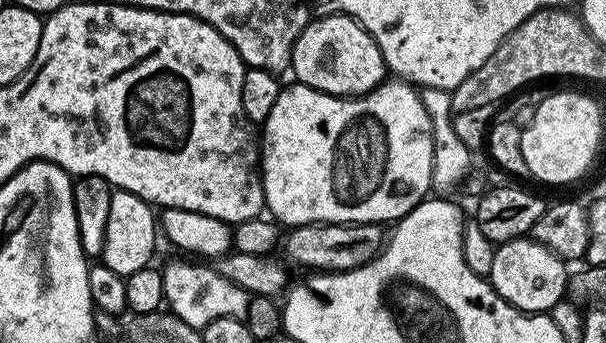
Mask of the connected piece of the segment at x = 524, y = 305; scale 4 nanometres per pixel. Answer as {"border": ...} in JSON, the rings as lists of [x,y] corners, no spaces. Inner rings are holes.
{"border":[[[530,237],[511,239],[508,243],[501,243],[494,253],[494,265],[490,269],[487,278],[504,300],[512,307],[529,313],[548,313],[554,305],[558,305],[564,298],[568,289],[570,271],[567,271],[565,260],[559,259],[554,252],[546,249],[538,241]]]}

